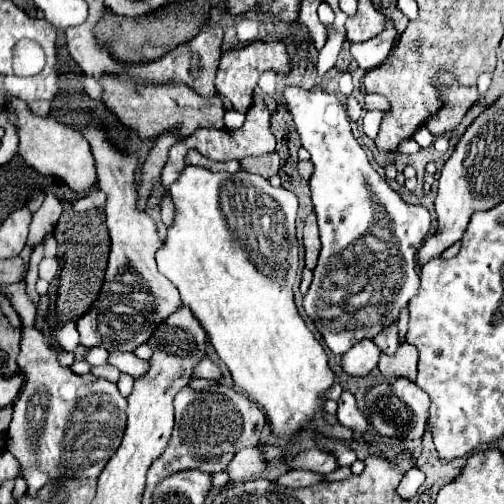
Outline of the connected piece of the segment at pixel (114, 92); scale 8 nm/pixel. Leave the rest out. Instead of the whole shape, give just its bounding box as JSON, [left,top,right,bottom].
[99,73,225,139]

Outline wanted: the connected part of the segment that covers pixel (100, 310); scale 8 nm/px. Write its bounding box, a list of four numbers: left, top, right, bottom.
[77,115,181,351]

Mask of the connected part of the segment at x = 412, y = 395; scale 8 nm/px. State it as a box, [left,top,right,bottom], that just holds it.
[365,379,429,439]

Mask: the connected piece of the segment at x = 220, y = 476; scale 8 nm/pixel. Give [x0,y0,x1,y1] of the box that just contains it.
[207,471,230,499]

